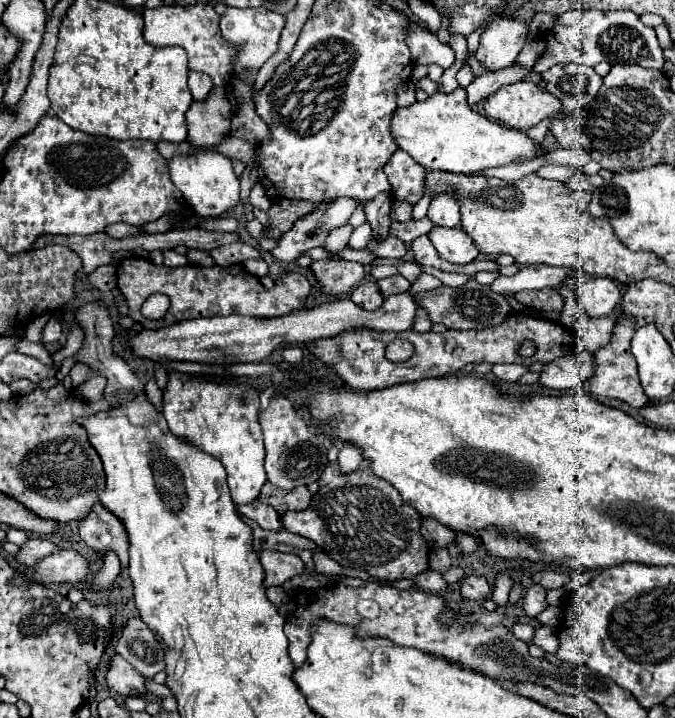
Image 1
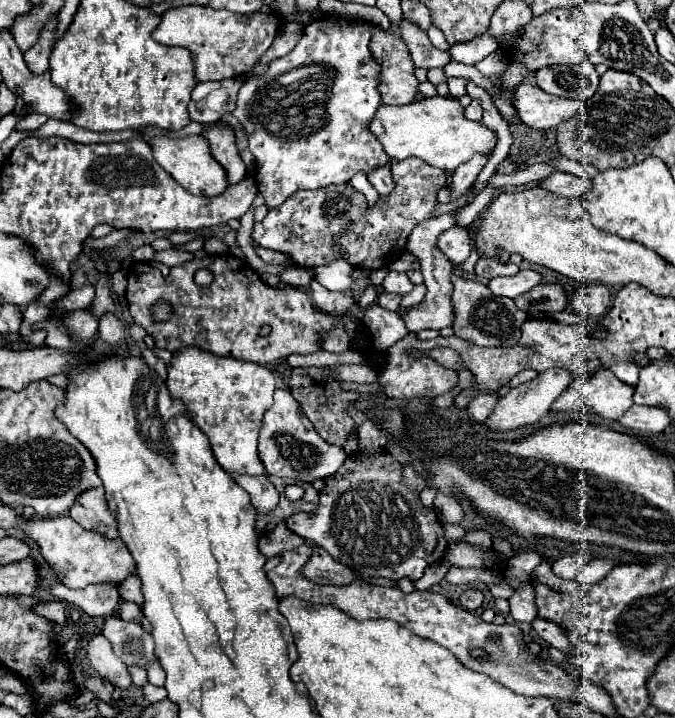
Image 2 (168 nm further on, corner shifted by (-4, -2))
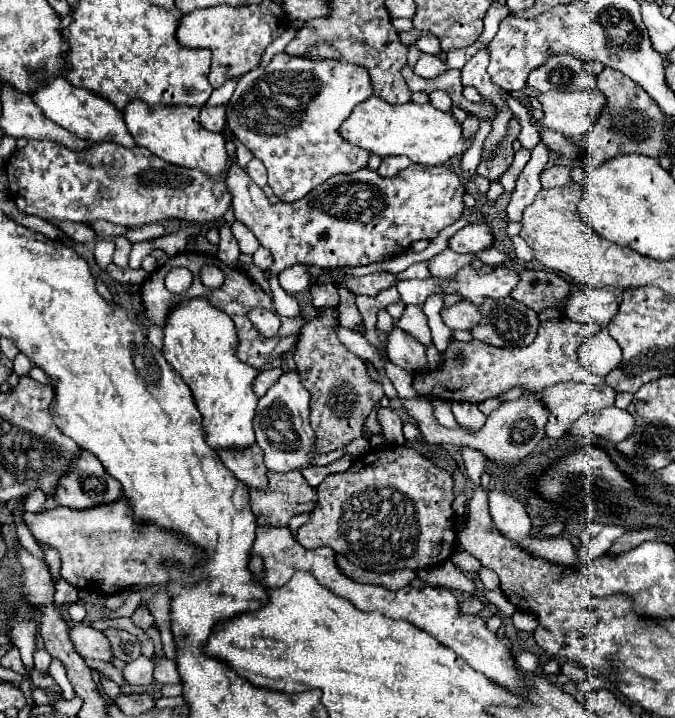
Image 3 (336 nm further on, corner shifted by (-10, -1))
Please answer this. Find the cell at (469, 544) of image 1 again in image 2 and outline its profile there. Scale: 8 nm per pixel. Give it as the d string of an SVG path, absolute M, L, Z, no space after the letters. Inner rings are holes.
M436 496L434 498L434 510L442 524L460 524L462 522L462 506L452 496Z

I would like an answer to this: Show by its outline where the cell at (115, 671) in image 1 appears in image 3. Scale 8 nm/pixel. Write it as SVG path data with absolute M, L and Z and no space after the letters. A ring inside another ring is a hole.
M80 623L80 625L74 625L68 631L68 635L70 635L70 641L72 641L72 645L80 657L100 659L100 661L112 659L110 643L102 631L96 631L96 629L88 627L86 623Z

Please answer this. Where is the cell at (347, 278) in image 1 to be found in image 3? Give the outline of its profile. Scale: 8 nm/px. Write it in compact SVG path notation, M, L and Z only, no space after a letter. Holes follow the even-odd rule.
M322 309L316 319L302 327L298 343L294 347L294 361L302 377L304 387L312 393L310 401L310 427L316 433L314 453L324 455L336 449L344 449L352 439L362 435L362 425L374 405L384 397L382 383L372 381L366 373L366 365L360 357L350 353L336 337L334 325L338 313L334 309Z

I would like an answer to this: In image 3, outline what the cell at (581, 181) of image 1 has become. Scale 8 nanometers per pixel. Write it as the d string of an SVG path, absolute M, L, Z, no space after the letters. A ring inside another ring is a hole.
M554 165L550 169L544 169L540 173L540 183L544 189L552 189L552 187L562 187L570 181L570 169L562 167L562 165Z

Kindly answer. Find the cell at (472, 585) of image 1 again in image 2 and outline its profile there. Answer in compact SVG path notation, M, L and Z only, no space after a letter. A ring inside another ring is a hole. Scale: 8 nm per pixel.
M470 588L470 590L466 590L466 592L460 596L460 606L466 608L466 610L478 610L478 608L482 606L482 600L484 600L482 590Z

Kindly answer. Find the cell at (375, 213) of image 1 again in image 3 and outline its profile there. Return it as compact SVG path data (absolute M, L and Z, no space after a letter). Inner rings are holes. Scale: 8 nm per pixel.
M398 155L398 157L384 157L382 159L382 165L378 167L378 175L382 177L392 177L396 173L400 173L400 169L406 169L408 165L412 165L412 161L404 155Z

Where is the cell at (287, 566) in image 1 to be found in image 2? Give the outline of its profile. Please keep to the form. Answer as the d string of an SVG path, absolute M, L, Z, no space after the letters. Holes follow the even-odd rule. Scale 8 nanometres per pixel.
M314 548L310 560L302 566L302 576L314 584L350 584L356 576L344 564L338 564L324 548Z

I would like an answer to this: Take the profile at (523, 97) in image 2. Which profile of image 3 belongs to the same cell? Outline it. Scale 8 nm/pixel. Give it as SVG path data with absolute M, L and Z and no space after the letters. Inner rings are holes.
M600 89L576 91L576 93L550 91L538 95L538 101L542 103L544 111L540 125L572 139L586 135L592 123L598 121L598 117L608 105Z

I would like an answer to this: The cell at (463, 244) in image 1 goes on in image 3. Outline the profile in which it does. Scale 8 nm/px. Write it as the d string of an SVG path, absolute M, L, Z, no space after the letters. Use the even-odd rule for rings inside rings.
M470 223L448 241L448 247L456 253L478 253L490 245L494 245L494 235L488 223Z

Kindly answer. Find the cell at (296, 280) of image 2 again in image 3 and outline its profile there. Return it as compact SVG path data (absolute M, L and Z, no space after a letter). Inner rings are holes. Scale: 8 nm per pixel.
M311 283L309 290L316 303L312 303L316 309L336 309L338 307L338 291L336 285L322 285Z

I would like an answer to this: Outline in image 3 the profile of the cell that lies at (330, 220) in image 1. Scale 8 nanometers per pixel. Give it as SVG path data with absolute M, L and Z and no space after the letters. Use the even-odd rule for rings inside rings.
M260 247L260 249L252 255L252 261L254 261L256 267L260 267L260 269L264 271L264 269L268 269L268 267L272 265L272 253L270 253L268 249Z

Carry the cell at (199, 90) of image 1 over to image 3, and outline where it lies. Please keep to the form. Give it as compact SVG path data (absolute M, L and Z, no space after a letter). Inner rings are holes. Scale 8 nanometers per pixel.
M224 105L204 107L202 113L200 113L200 123L202 123L204 129L220 133L224 129L224 123L226 123L226 107Z

